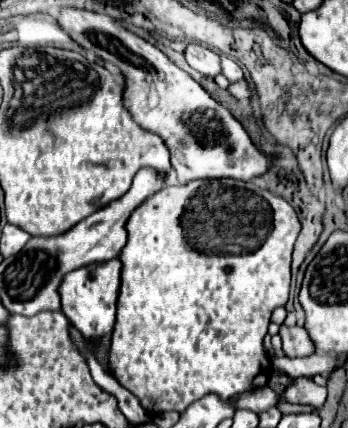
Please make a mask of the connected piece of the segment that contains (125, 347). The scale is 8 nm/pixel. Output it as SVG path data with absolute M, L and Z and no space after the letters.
M216 178L216 180L194 180L194 182L188 182L184 186L166 186L162 188L160 192L156 192L156 196L150 196L144 204L140 204L140 208L136 208L136 212L132 212L128 224L126 224L126 230L128 230L128 244L124 246L122 254L120 254L120 260L124 264L122 268L122 286L120 286L120 296L118 296L118 310L116 310L116 324L114 324L114 330L112 330L112 342L110 342L110 354L108 354L108 370L110 374L120 382L120 386L124 386L126 390L130 390L138 400L140 404L144 406L144 410L148 412L184 412L192 402L204 398L206 394L216 394L218 398L224 398L224 400L230 400L232 396L236 394L242 394L242 392L248 392L252 388L258 388L258 386L266 386L268 384L268 374L270 374L270 368L272 368L272 362L270 358L266 356L264 352L264 336L268 332L268 324L270 324L270 314L274 308L278 306L286 306L288 302L288 296L290 296L290 258L292 258L292 248L294 248L294 242L296 242L296 236L300 234L300 222L298 222L298 216L296 216L296 210L280 196L272 194L270 190L266 188L260 188L256 184L250 184L250 182L242 182L242 180L232 180L232 178Z

